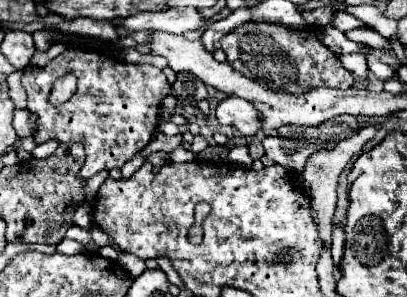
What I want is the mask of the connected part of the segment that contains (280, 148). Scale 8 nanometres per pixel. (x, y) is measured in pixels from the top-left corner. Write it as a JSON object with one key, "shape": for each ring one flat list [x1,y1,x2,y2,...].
{"shape":[[266,136,262,140,264,144,264,156,280,166,284,166,284,170,288,172,303,172,306,158,320,148,330,148,330,144,310,144,310,146,300,146,296,142,288,142,286,138,280,136]]}

